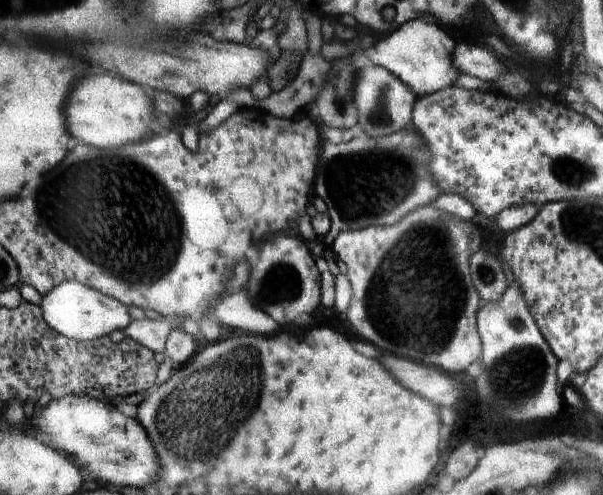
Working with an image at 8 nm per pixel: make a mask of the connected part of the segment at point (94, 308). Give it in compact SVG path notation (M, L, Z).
M75 280L61 282L53 292L42 298L40 307L43 309L45 322L55 332L75 340L100 339L115 330L125 330L132 321L124 304Z

